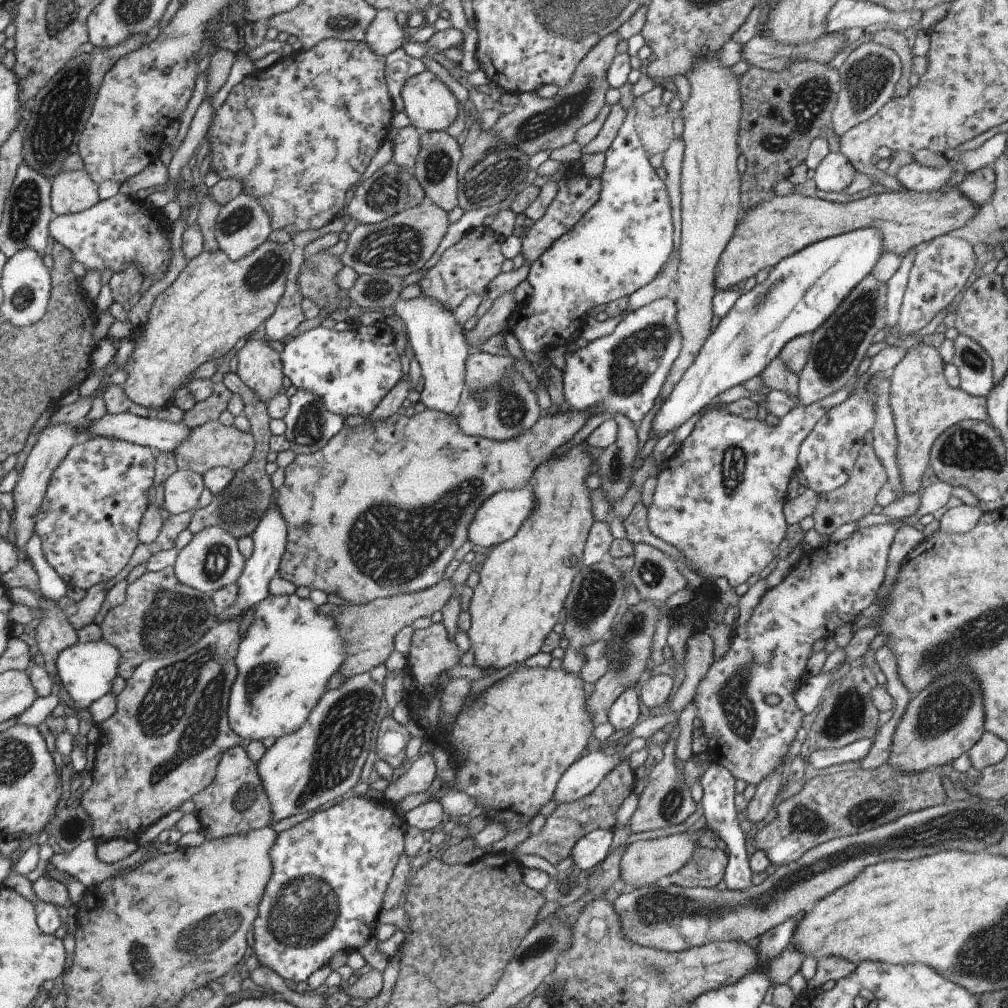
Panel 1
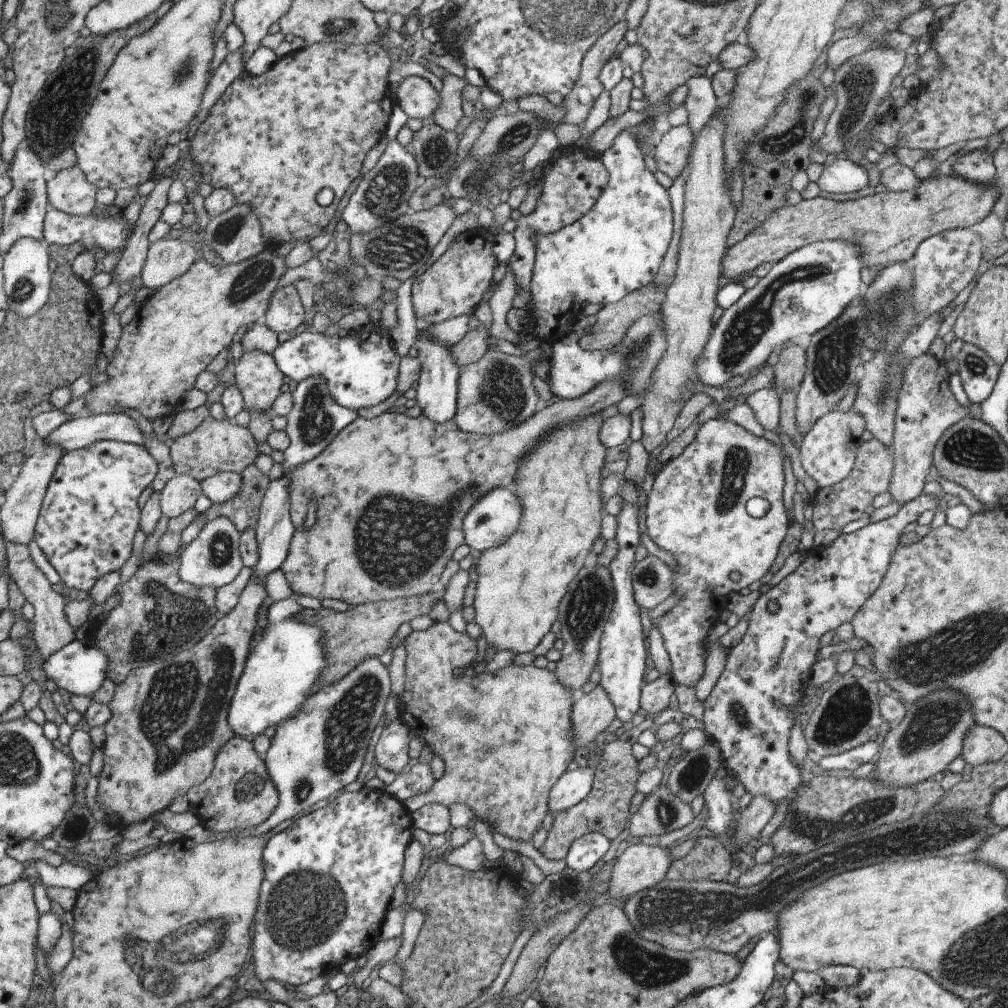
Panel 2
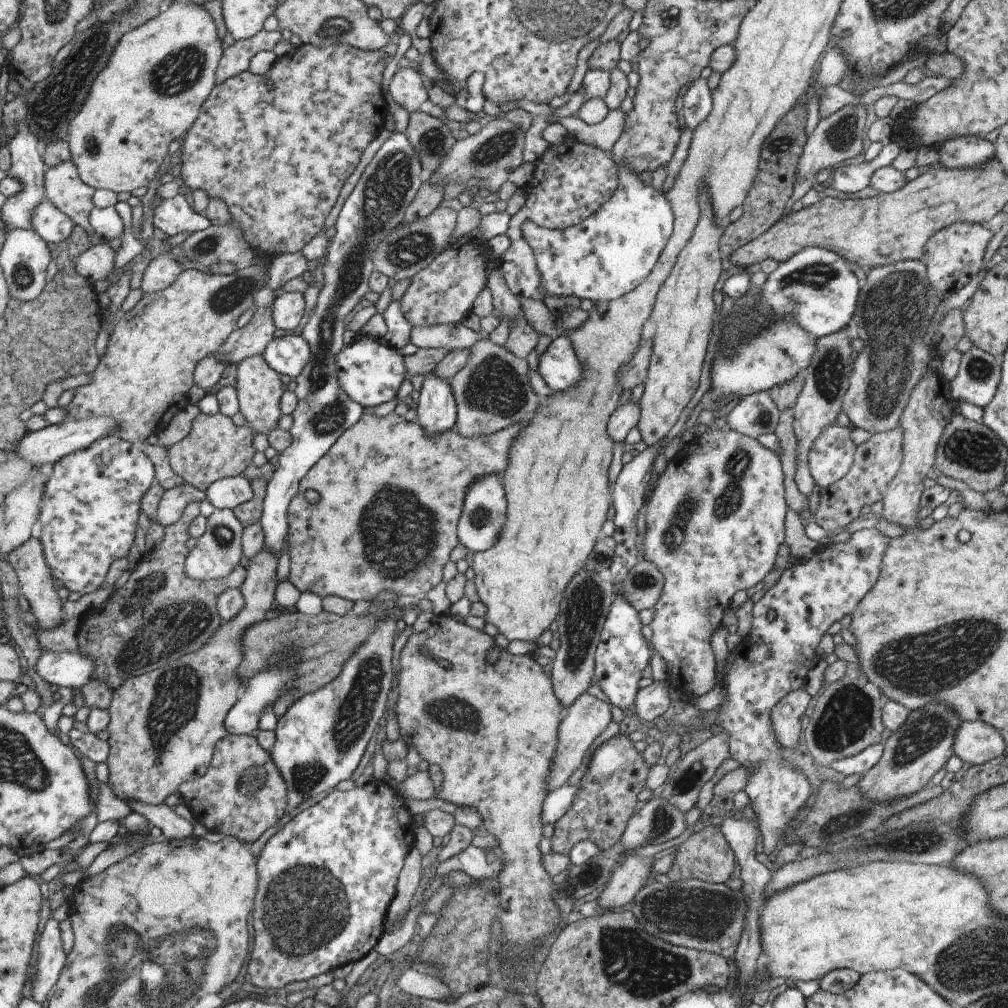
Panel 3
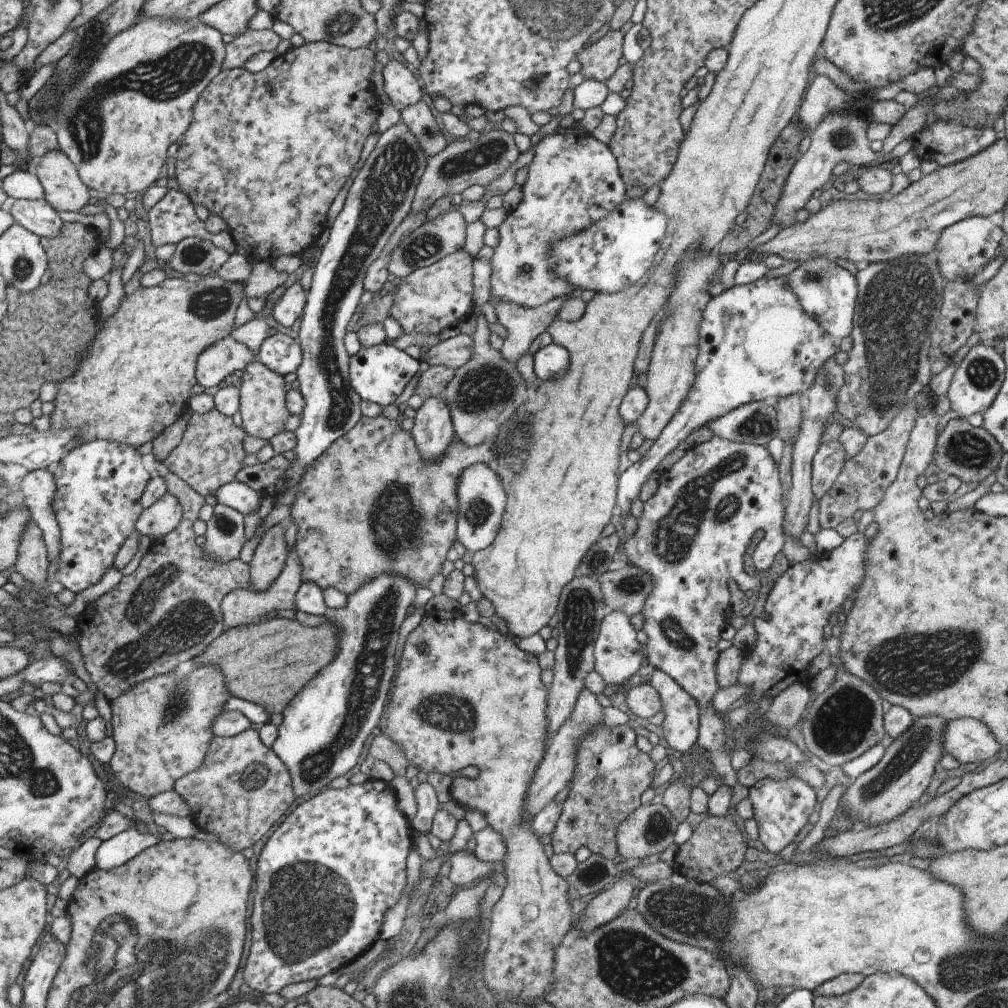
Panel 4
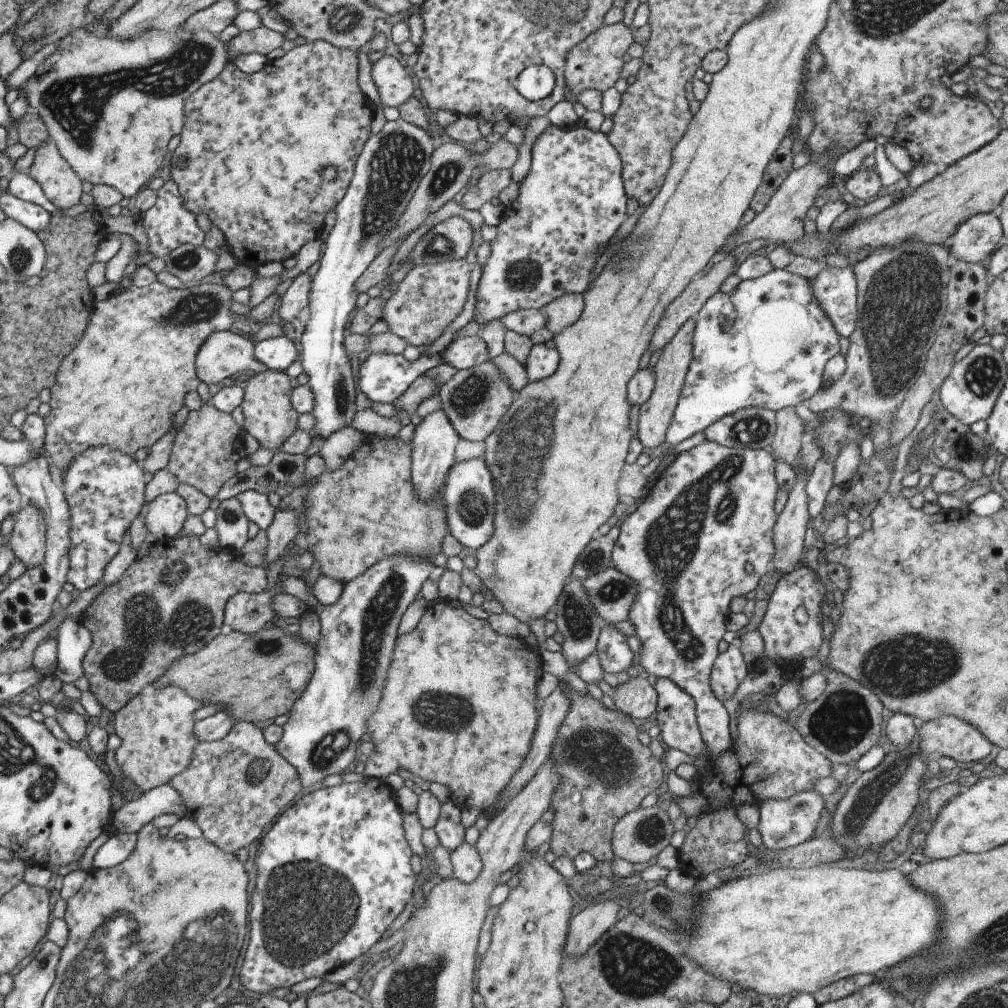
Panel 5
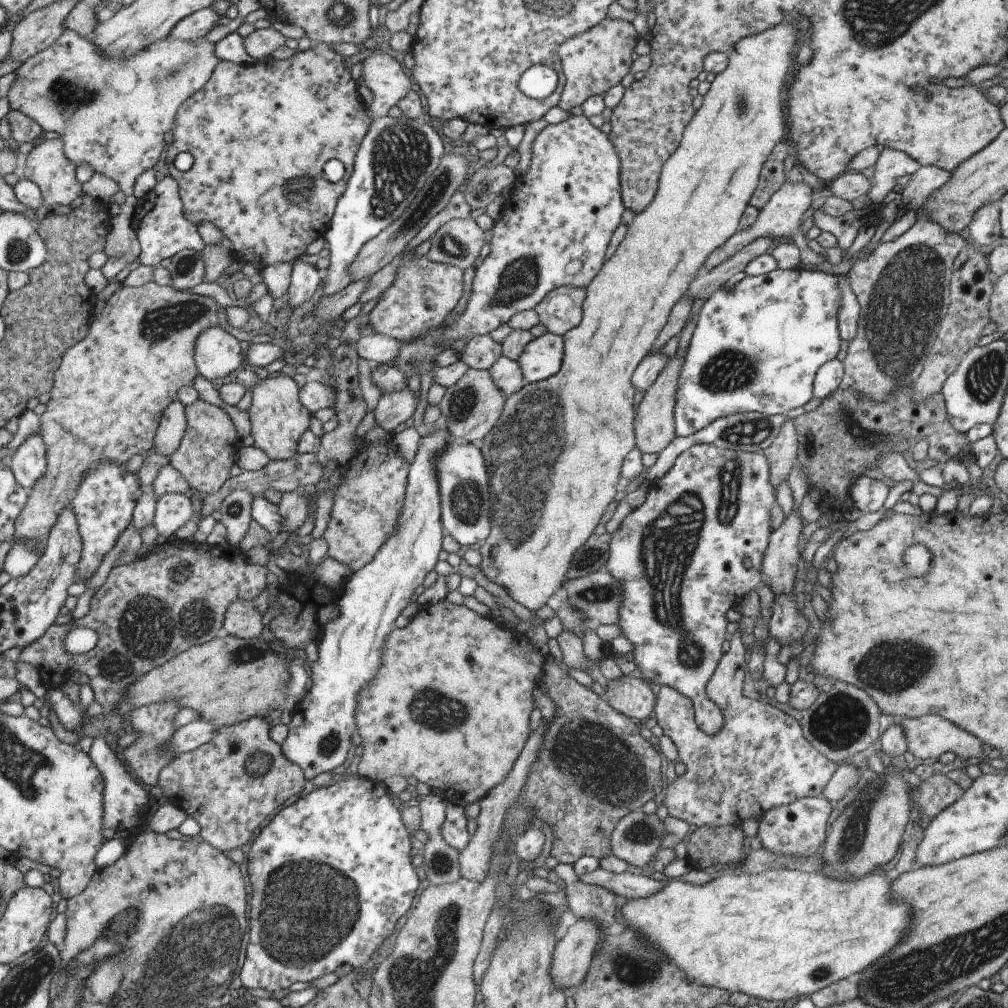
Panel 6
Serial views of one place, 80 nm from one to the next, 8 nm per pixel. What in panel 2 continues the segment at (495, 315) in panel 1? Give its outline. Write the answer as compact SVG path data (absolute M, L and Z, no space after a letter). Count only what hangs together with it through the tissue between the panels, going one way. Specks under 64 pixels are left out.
M479 325L476 330L467 331L467 334L459 342L448 348L454 365L459 370L472 362L478 361L483 356L487 348L485 336L489 335L488 331Z

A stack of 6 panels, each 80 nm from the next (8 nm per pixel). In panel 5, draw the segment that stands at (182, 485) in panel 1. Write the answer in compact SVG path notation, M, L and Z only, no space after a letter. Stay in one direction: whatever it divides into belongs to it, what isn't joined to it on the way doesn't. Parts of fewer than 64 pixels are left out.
M175 493L157 496L144 512L142 521L146 530L157 540L173 538L187 517L185 502Z

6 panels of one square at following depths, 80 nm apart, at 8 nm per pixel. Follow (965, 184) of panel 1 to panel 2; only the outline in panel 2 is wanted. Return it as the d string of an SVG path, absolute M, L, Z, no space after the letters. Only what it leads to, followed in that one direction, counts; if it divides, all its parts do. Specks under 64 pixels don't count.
M980 147L962 157L957 156L951 172L968 181L988 185L994 180L994 164L992 156L988 155L985 147Z

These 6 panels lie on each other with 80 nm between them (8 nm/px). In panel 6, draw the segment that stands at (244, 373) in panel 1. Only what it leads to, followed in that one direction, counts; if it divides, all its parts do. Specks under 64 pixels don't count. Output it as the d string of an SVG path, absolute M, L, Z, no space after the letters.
M261 374L260 377L262 379L251 388L250 403L246 412L254 446L260 452L265 452L270 460L291 458L296 454L297 438L308 430L310 413L303 410L303 406L299 404L297 384L292 378L284 375L266 378L265 374Z

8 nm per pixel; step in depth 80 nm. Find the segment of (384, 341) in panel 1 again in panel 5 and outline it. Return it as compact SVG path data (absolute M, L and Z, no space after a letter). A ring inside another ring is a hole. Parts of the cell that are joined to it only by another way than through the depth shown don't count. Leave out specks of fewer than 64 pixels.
M289 332L278 338L254 343L253 356L271 371L284 372L298 358ZM385 352L369 354L361 364L358 364L358 388L371 402L392 404L425 370L441 365L439 358L441 356L437 353L431 356L421 355L413 361L406 360L402 354L385 354Z

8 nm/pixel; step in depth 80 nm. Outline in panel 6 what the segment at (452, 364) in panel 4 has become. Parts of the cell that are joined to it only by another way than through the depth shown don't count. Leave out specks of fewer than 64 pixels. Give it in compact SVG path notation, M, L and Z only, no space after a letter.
M476 335L469 339L462 349L457 352L457 360L463 362L469 369L488 370L502 356L499 342L491 336Z

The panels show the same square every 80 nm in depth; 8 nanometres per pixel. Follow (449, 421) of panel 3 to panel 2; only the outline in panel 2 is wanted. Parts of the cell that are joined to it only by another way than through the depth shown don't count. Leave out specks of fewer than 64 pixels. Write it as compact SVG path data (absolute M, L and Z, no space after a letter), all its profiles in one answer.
M417 319L417 344L419 344L417 358L420 362L420 375L416 389L417 406L421 408L421 415L430 419L434 423L444 423L451 421L456 411L456 384L459 368L454 365L454 361L448 352L449 347L440 345L432 340L426 332L431 325L422 324Z

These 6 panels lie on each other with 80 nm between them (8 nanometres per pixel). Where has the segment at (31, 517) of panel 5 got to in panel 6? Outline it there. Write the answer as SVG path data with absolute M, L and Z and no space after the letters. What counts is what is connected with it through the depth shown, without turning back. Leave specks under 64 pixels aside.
M153 281L139 287L121 284L111 294L103 308L94 314L87 337L66 354L54 376L54 389L49 391L49 401L39 417L38 436L45 448L45 474L39 476L37 486L27 492L26 507L15 524L15 542L35 540L43 553L57 512L69 506L83 472L91 470L99 460L124 464L132 456L144 456L151 449L163 412L177 400L179 388L193 386L198 375L193 361L195 340L199 332L219 326L218 307L208 296L188 290L181 293L170 287L158 286Z

